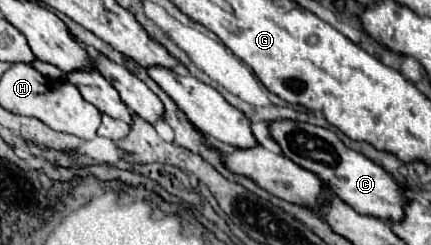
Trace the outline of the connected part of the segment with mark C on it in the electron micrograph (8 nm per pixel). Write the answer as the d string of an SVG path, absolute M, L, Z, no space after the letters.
M275 121L271 123L269 131L273 139L281 145L283 155L287 155L297 165L321 177L329 185L329 189L347 205L351 205L355 211L383 221L403 219L403 203L407 203L407 197L403 195L405 187L399 181L395 181L375 161L371 161L359 151L345 147L333 131L325 127L315 127L311 123L299 123L299 121Z

